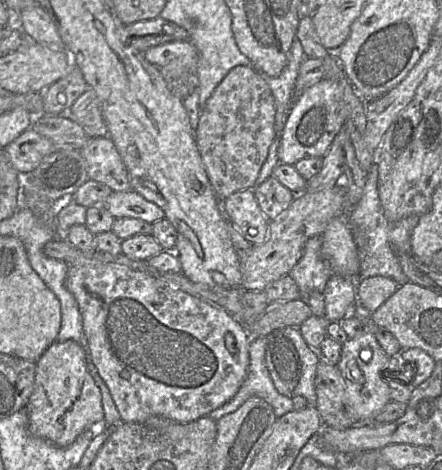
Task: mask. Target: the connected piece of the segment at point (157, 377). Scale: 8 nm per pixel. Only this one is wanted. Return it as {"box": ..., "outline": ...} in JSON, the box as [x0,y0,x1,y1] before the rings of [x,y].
{"box":[66,264,250,423],"outline":[[[87,264],[68,266],[66,287],[73,294],[82,318],[92,362],[108,387],[123,422],[145,423],[151,417],[162,417],[176,422],[190,422],[209,413],[230,400],[244,382],[249,366],[250,336],[246,327],[227,311],[214,307],[188,293],[176,289],[152,273],[130,269],[117,264]]]}

